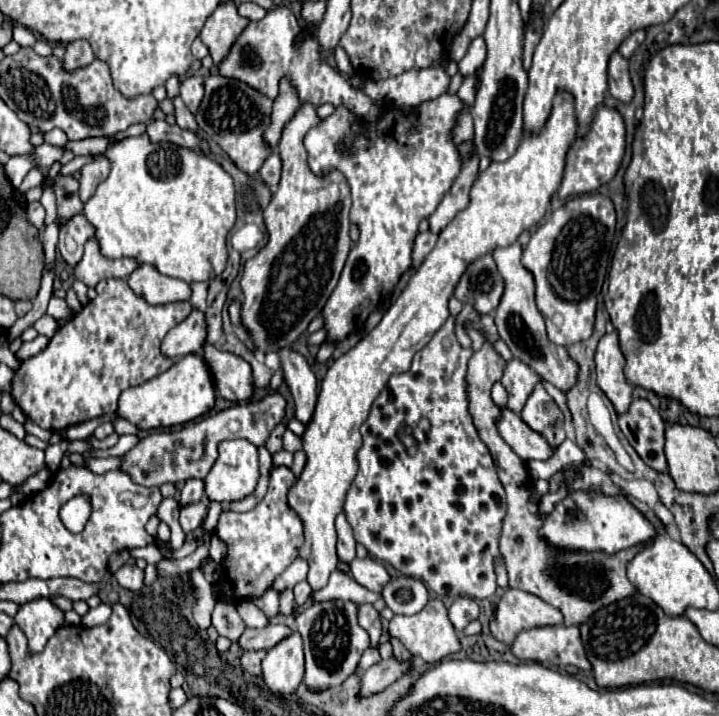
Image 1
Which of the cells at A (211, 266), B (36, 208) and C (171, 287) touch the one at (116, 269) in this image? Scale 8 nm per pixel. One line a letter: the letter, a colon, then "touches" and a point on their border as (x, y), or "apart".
A: touches (114, 258)
B: apart
C: touches (133, 271)

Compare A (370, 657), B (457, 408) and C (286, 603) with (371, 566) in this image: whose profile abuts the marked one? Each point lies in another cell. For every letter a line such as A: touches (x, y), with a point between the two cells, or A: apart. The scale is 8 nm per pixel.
A: apart
B: touches (381, 562)
C: apart

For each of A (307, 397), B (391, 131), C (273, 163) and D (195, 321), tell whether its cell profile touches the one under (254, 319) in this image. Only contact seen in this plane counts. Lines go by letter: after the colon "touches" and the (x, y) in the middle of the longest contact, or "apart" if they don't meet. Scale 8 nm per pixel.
A: touches (283, 347)
B: touches (328, 170)
C: touches (281, 168)
D: apart

